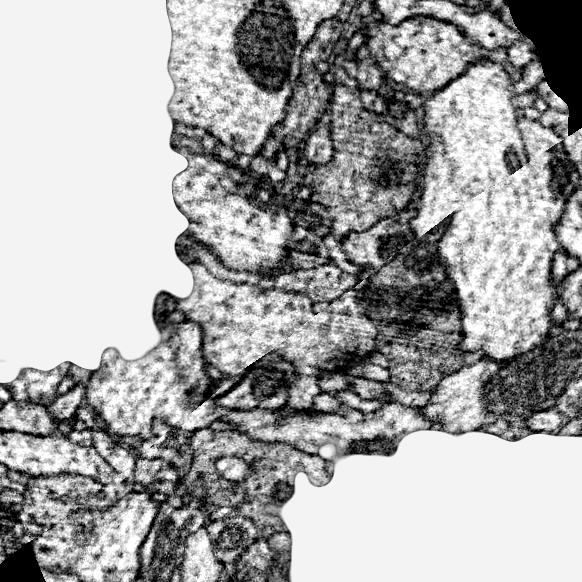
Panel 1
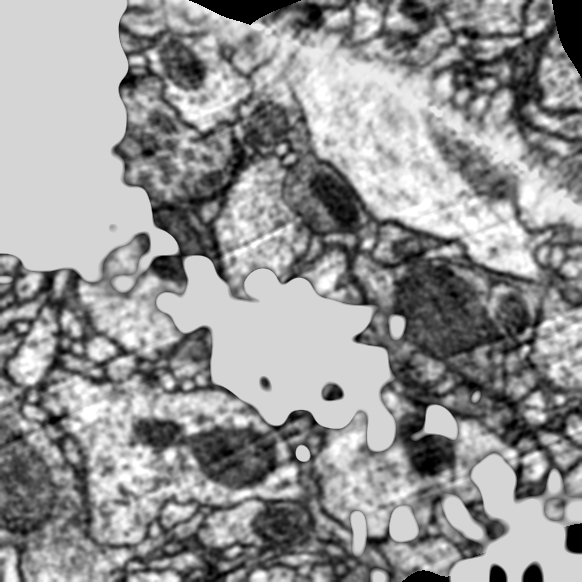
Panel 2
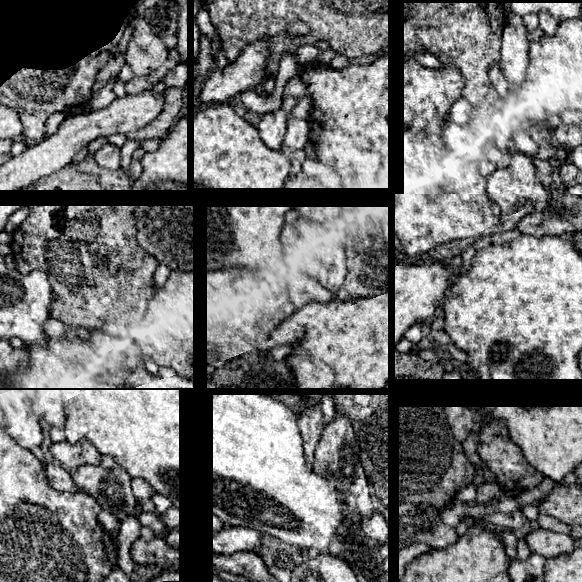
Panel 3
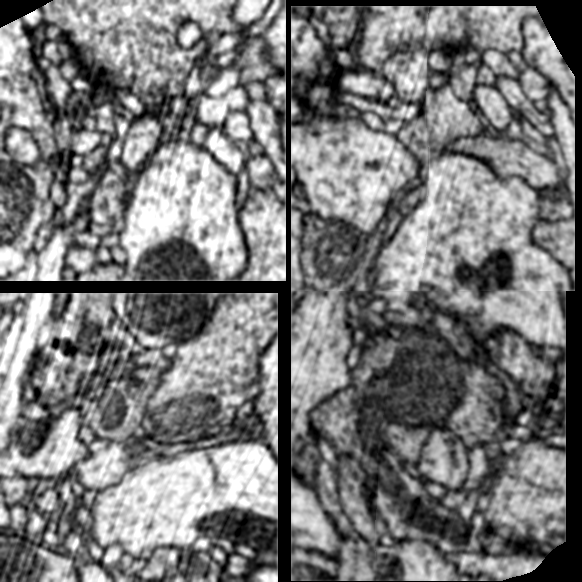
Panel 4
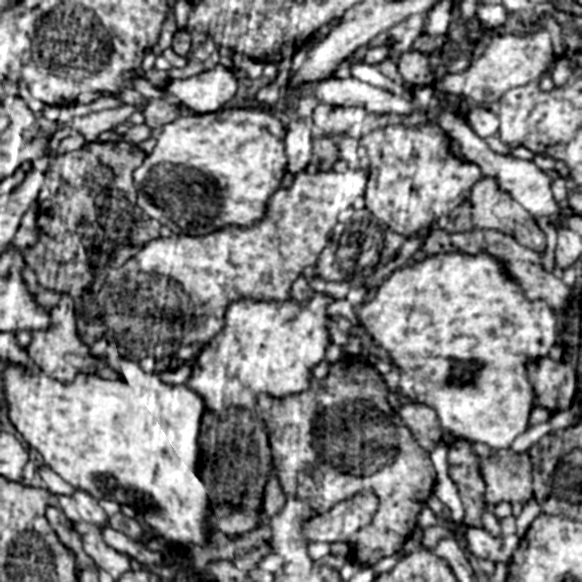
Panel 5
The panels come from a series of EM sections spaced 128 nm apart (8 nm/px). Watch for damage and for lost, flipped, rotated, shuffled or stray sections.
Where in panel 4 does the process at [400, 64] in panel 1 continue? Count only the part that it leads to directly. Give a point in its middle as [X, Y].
[542, 497]

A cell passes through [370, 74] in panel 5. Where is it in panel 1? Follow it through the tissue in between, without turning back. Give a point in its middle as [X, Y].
[65, 407]

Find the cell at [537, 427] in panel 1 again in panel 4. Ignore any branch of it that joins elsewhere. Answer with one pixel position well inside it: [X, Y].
[162, 564]

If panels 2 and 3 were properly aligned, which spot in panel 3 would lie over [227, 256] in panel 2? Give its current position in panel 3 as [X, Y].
[232, 272]

